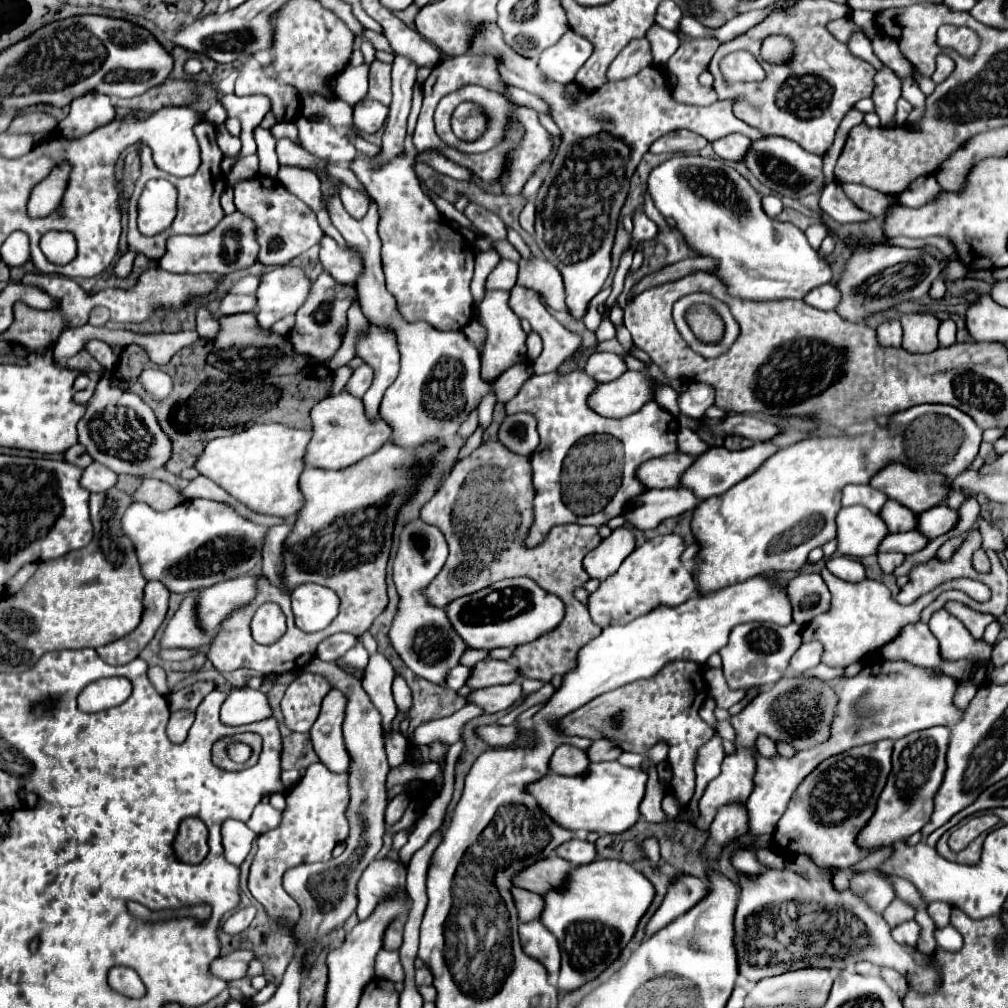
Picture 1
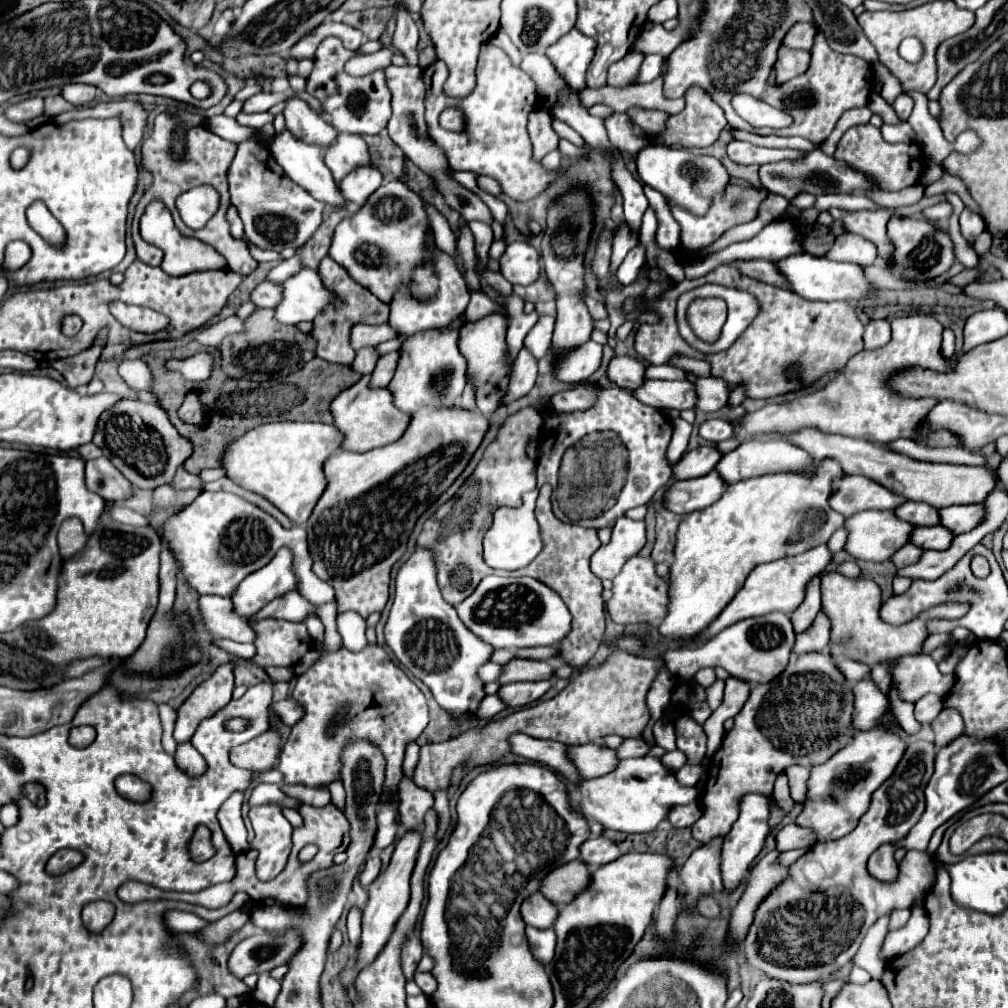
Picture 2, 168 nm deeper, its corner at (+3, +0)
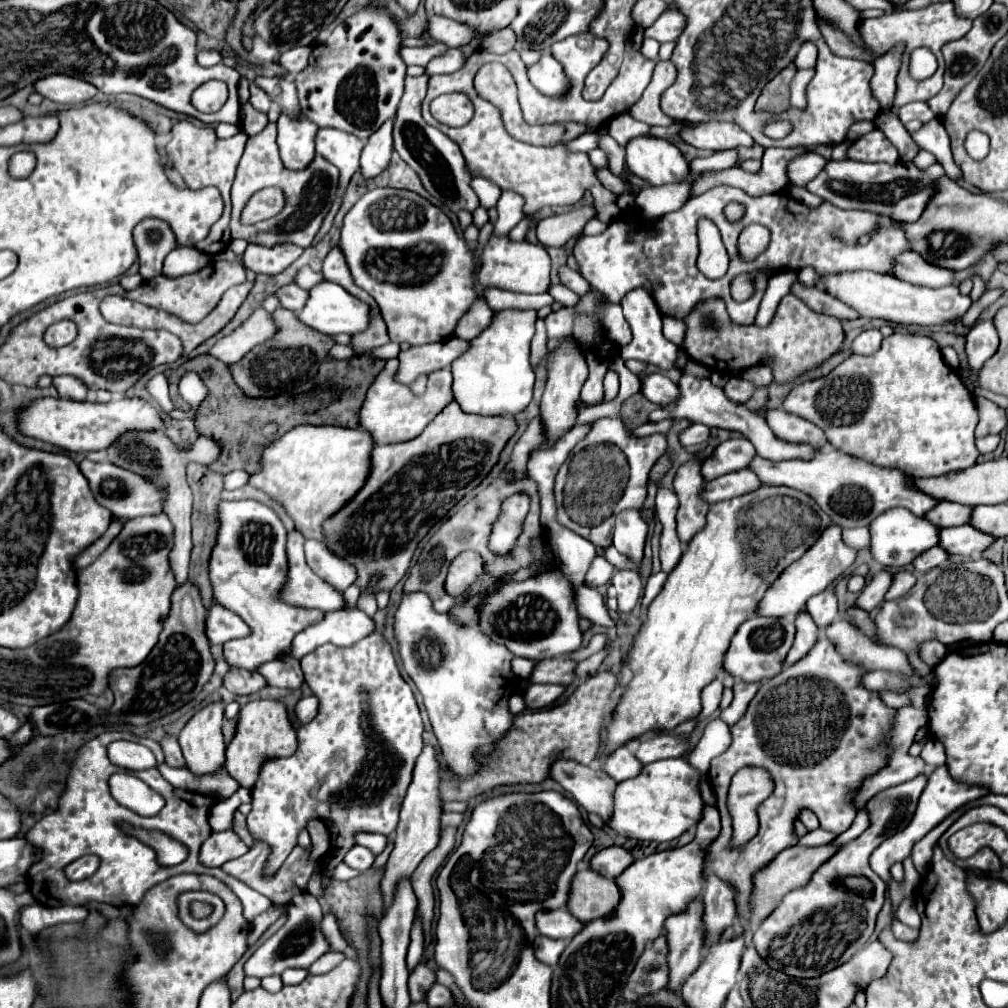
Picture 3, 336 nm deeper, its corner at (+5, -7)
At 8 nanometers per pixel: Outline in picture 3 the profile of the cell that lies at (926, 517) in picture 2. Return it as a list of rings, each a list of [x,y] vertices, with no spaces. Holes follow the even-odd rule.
[[[938,503],[932,507],[924,519],[928,519],[936,527],[956,527],[956,525],[966,525],[970,517],[972,507],[966,505],[956,505],[956,503]]]

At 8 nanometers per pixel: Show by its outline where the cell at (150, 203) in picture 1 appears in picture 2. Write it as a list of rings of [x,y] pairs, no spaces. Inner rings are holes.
[[[154,200],[142,220],[140,220],[140,234],[146,242],[158,246],[164,250],[164,262],[162,262],[162,270],[170,276],[178,276],[178,274],[188,274],[194,270],[220,270],[226,268],[226,258],[222,258],[222,254],[218,254],[212,246],[206,246],[204,242],[196,240],[196,238],[184,238],[178,228],[174,226],[172,214],[162,206],[160,200]]]

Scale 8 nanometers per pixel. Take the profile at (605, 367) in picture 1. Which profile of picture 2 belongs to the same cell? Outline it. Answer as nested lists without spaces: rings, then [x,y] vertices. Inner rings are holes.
[[[616,356],[608,366],[608,378],[630,392],[642,386],[642,382],[646,380],[644,372],[646,372],[644,362],[630,356]]]

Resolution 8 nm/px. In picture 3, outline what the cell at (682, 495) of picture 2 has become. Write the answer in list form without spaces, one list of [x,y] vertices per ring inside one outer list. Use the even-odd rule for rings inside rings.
[[[740,469],[740,471],[732,471],[728,475],[716,477],[712,481],[706,481],[700,497],[704,501],[708,501],[710,505],[714,505],[718,501],[732,499],[742,493],[750,493],[758,487],[760,487],[760,481],[756,481],[756,475],[748,469]]]

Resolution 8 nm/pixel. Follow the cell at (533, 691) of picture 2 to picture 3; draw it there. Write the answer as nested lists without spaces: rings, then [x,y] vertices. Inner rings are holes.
[[[530,685],[526,689],[524,701],[526,701],[526,707],[534,711],[534,709],[552,705],[562,693],[564,693],[562,685]]]

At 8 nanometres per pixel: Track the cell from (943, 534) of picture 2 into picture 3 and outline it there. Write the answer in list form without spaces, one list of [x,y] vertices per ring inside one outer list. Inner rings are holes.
[[[970,525],[940,529],[938,537],[940,537],[938,547],[942,547],[950,555],[962,555],[962,557],[980,553],[994,541],[994,537],[980,533],[978,529],[972,529]]]

